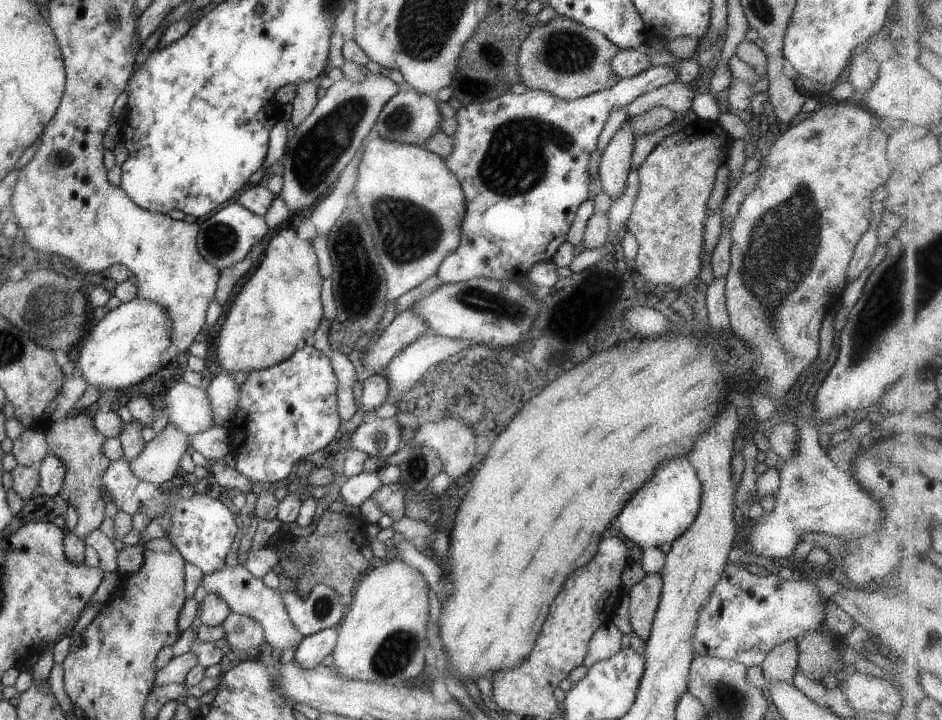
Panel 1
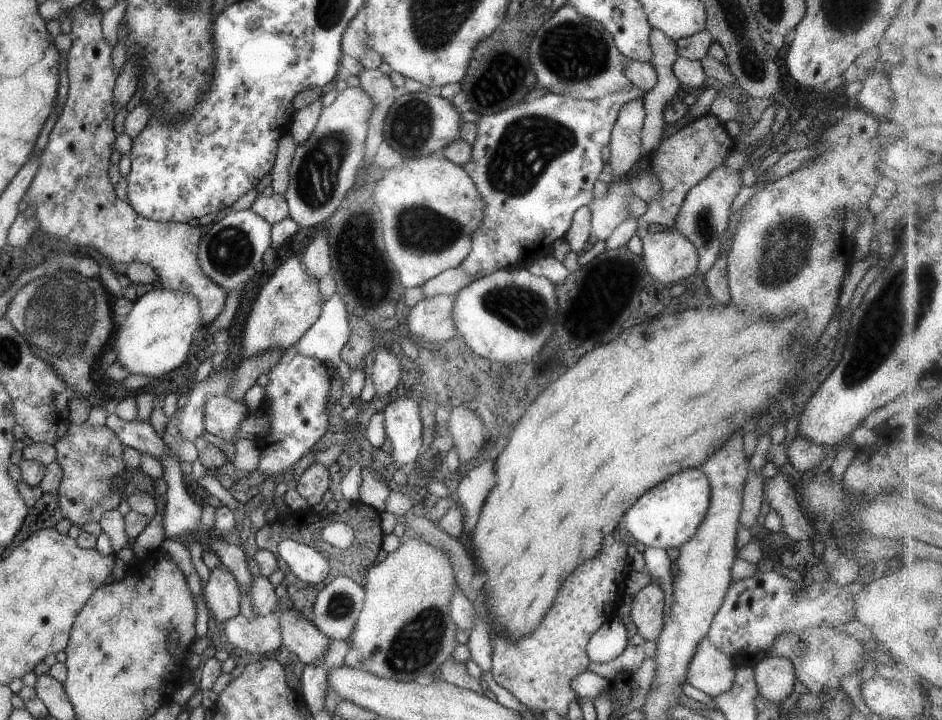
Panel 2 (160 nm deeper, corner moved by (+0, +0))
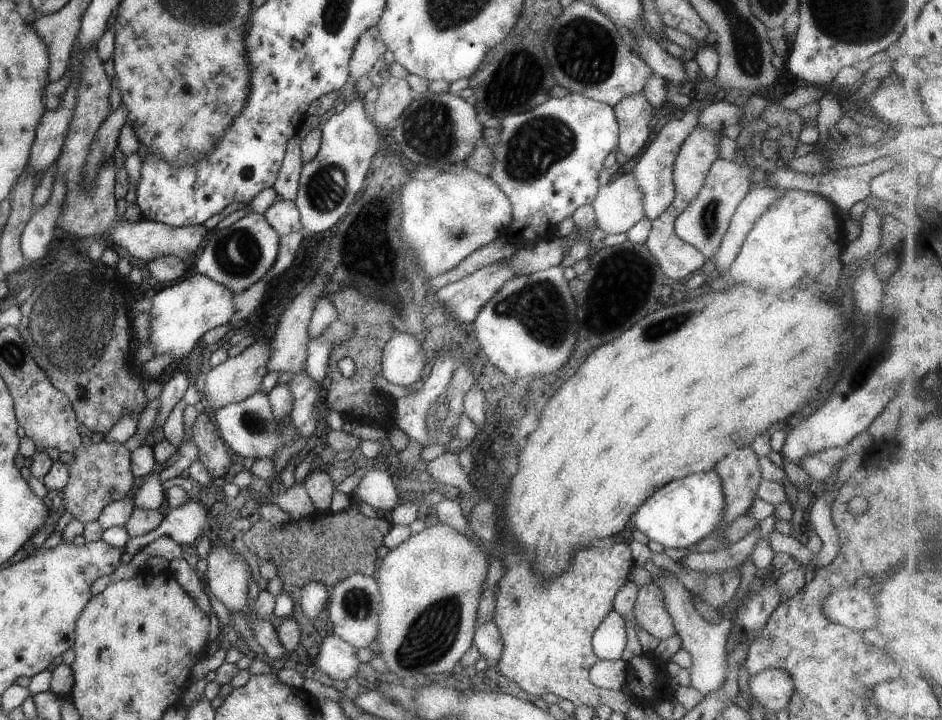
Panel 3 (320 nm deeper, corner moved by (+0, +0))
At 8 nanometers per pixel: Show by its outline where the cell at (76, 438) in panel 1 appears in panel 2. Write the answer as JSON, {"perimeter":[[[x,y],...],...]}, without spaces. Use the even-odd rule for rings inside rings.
{"perimeter":[[[85,422],[69,424],[65,434],[54,444],[56,461],[62,468],[60,486],[55,495],[71,524],[97,523],[103,512],[115,509],[122,500],[116,484],[119,474],[127,467],[121,458],[122,446],[118,436],[105,425],[87,428]]]}

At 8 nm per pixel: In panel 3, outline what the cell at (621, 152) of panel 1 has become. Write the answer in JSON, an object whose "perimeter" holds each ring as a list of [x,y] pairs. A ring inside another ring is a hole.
{"perimeter":[[[633,93],[619,99],[613,106],[616,123],[618,124],[618,143],[615,150],[621,152],[627,158],[637,154],[647,142],[649,136],[650,124],[655,114],[655,110],[649,104],[649,101],[643,96],[643,93]]]}

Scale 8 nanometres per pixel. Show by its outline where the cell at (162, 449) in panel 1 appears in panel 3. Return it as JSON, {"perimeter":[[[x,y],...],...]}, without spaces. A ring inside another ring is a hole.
{"perimeter":[[[254,340],[251,345],[245,348],[235,357],[227,357],[225,362],[215,367],[211,367],[209,372],[204,375],[205,390],[203,397],[207,399],[209,406],[209,414],[219,407],[229,403],[238,403],[245,400],[257,391],[257,386],[261,382],[261,378],[268,371],[266,369],[267,361],[270,357],[270,348],[267,340]]]}

